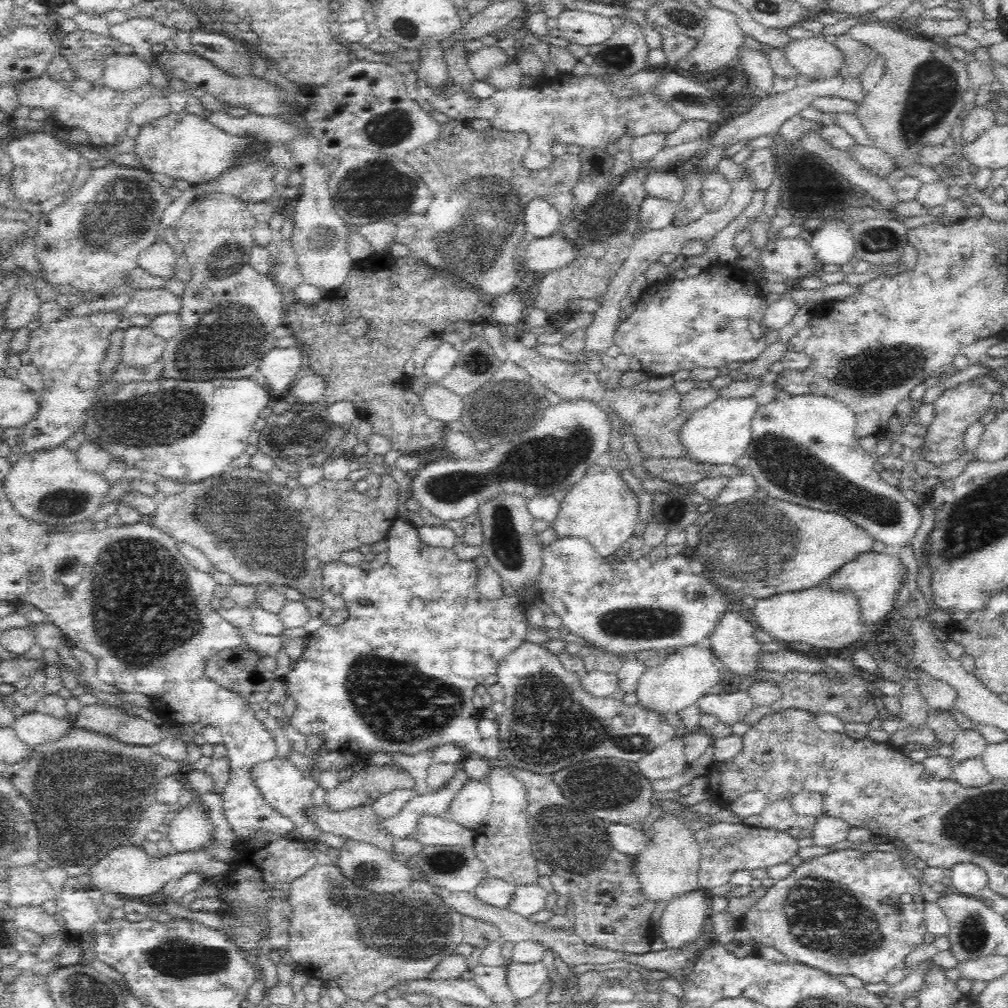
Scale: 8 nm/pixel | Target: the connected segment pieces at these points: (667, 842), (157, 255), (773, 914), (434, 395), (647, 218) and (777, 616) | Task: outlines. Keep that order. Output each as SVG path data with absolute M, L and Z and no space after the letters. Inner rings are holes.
M671 812L658 818L650 828L653 830L652 842L634 857L634 872L639 882L639 892L647 902L666 902L676 895L699 887L698 867L699 848L693 832L683 818L676 818Z
M158 240L137 256L138 268L162 281L174 276L177 255L164 240Z
M848 847L810 858L794 867L786 878L775 880L764 896L744 914L740 926L754 941L773 947L790 961L803 962L834 977L852 975L864 985L878 984L884 981L889 971L904 964L905 959L924 942L926 901L920 885L918 879L907 872L897 853L858 852ZM888 904L899 906L900 912L895 912Z
M442 384L430 385L421 392L424 412L432 419L445 425L460 420L463 412L463 396L458 395Z
M647 196L639 210L639 228L645 232L672 225L677 207L677 203L671 200Z
M822 583L795 591L757 600L753 610L760 629L784 648L791 642L798 642L809 644L819 652L827 652L830 648L844 648L858 642L869 628L864 623L861 601L850 587L840 589Z

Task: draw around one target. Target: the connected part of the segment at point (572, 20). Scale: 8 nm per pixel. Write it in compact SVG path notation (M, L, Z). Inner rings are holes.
M584 10L562 11L558 18L559 37L568 40L570 47L580 53L592 45L602 45L616 32L610 17Z

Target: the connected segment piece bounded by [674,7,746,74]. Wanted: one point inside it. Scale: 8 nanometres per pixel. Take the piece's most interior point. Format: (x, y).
(723, 37)

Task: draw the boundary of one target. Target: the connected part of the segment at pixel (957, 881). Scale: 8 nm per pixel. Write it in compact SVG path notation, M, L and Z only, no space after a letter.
M972 863L956 864L949 871L950 886L963 895L977 896L982 888L987 887L988 877L986 871Z

